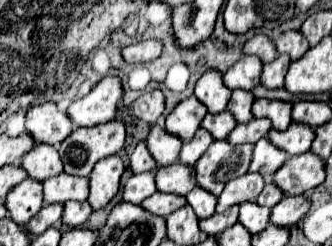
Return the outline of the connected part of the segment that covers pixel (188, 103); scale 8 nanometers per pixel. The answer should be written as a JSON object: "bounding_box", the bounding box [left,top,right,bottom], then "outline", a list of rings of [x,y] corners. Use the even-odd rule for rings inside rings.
{"bounding_box":[165,97,207,141],"outline":[[[189,97],[185,101],[181,101],[169,115],[167,115],[167,123],[165,129],[177,137],[181,137],[183,141],[189,141],[195,131],[201,127],[201,117],[205,117],[207,109],[205,105],[201,105],[201,101],[197,101],[197,97]]]}

